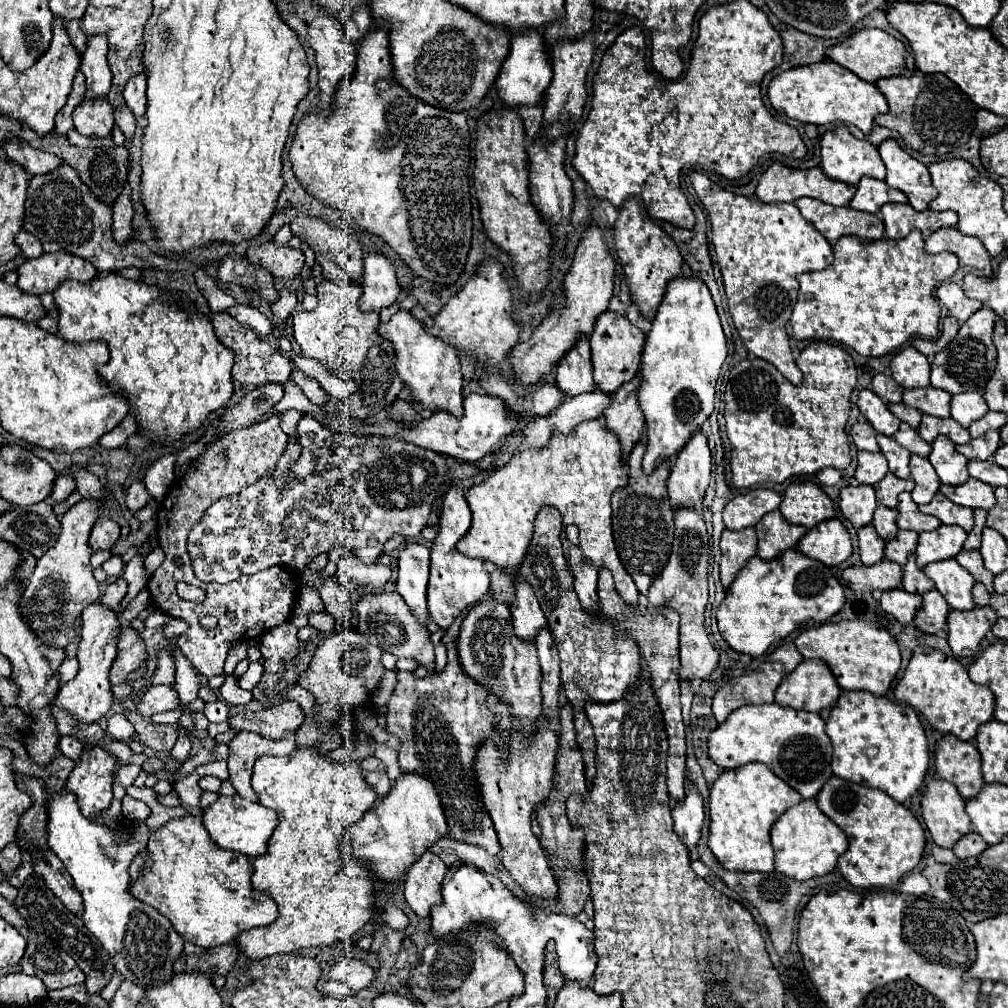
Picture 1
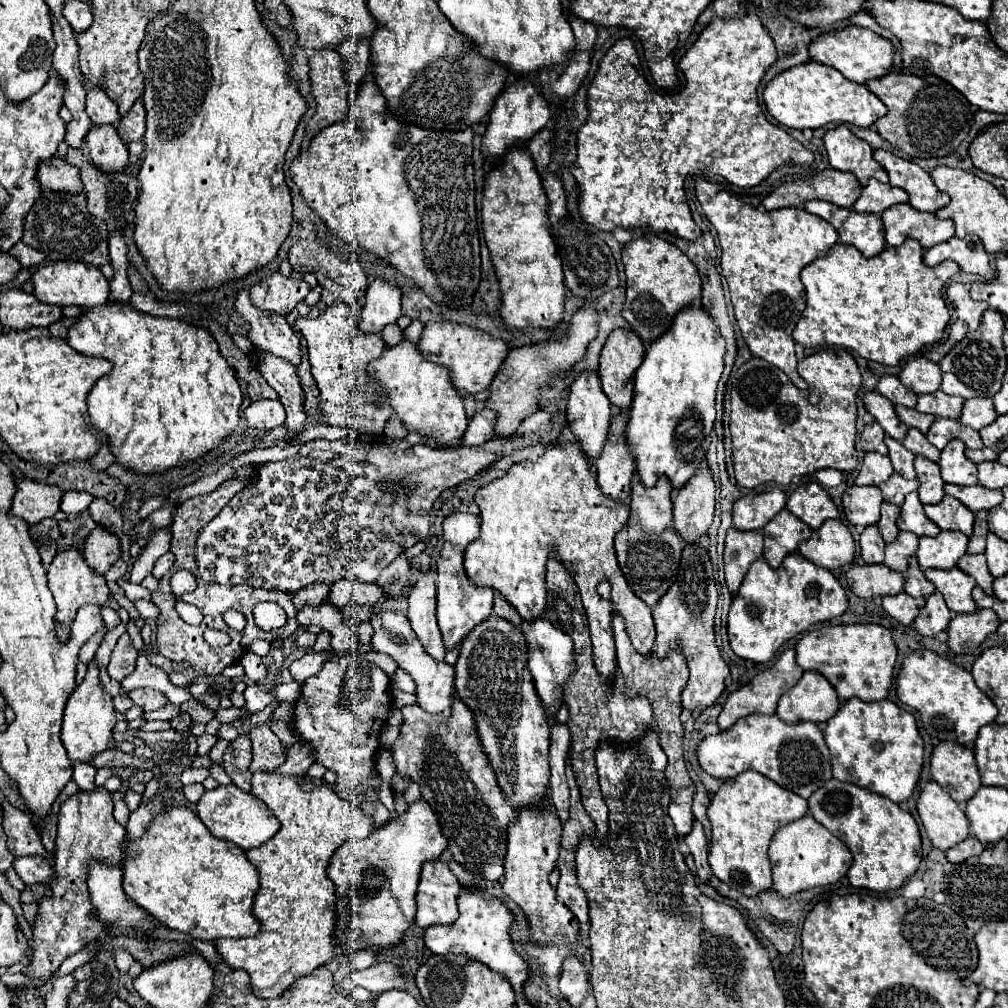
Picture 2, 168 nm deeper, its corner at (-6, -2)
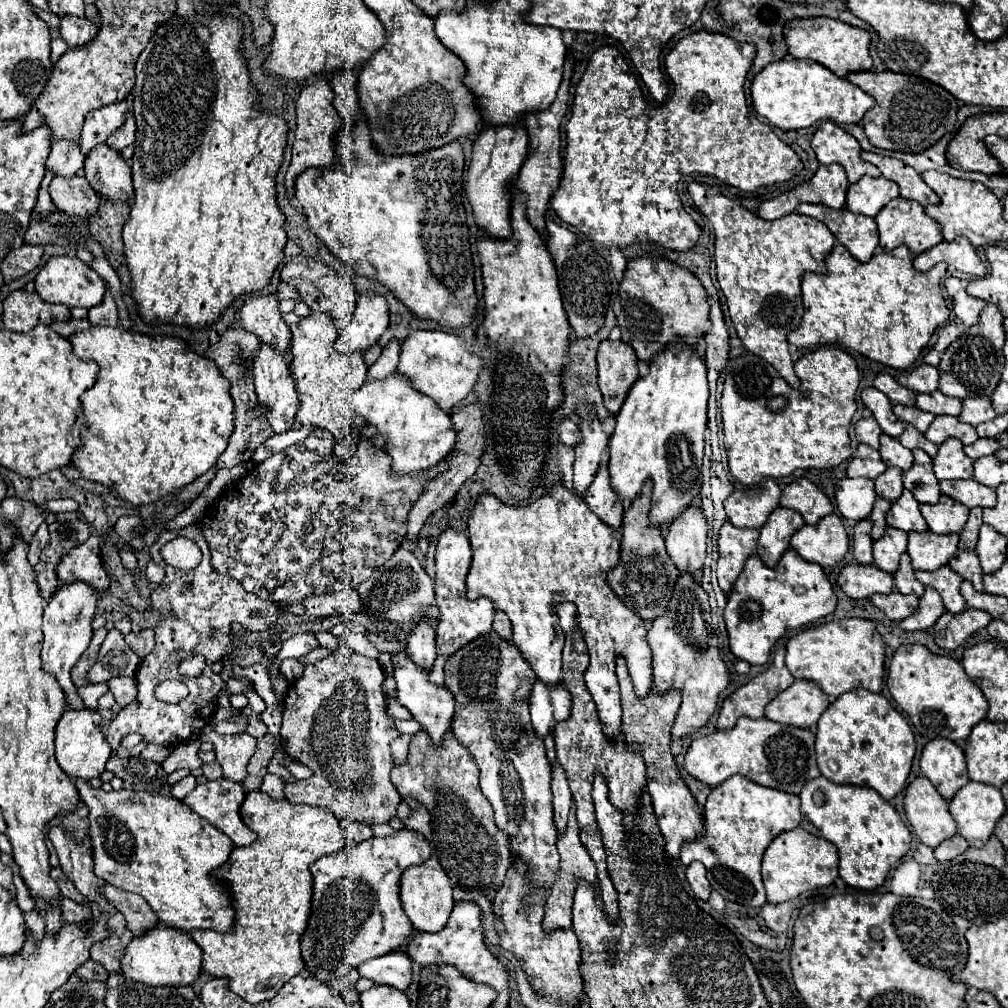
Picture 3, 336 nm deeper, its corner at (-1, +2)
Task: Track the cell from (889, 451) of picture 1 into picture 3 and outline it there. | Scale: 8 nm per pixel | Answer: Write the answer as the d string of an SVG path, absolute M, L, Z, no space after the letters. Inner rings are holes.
M881 434L881 458L887 466L897 466L901 470L909 470L913 464L913 454L905 446L899 444L897 438L891 438L887 434Z

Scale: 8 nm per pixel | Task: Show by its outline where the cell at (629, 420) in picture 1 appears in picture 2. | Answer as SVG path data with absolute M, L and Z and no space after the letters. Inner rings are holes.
M622 410L622 414L612 420L604 450L596 460L596 482L600 484L600 490L604 490L604 496L620 502L628 500L634 476L634 460L624 438L626 420L628 410Z

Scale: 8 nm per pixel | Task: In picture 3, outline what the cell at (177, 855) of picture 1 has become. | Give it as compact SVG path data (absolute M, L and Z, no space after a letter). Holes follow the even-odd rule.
M75 778L75 786L79 790L79 798L89 806L89 836L95 846L95 874L99 878L121 890L143 896L165 926L179 930L231 932L235 922L233 898L229 896L227 886L223 888L223 882L211 874L227 860L234 848L228 836L201 816L193 814L191 808L187 808L181 800L163 796L159 792L103 792L79 778Z

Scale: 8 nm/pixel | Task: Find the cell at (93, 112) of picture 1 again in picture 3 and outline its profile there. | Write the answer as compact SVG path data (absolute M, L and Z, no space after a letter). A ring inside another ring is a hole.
M99 144L89 152L83 170L97 194L103 194L113 202L123 202L133 196L131 168L121 152L115 152L107 144Z

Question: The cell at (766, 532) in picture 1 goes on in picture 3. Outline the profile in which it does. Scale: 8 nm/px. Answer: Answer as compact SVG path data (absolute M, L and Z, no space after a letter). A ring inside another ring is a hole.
M777 506L765 526L761 528L761 536L759 536L759 544L757 544L757 554L761 556L761 560L769 566L775 568L775 564L779 562L779 558L783 556L785 550L789 550L789 540L791 536L803 526L803 518L799 512Z

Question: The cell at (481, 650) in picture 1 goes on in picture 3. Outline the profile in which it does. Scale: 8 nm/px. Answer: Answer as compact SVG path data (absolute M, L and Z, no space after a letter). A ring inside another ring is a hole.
M495 630L477 640L471 640L459 652L447 658L445 662L445 686L455 696L455 718L453 718L453 732L461 744L469 748L473 754L479 770L481 770L481 790L491 802L495 810L495 824L507 832L509 848L513 856L525 860L531 868L527 878L547 890L555 880L555 872L559 868L559 854L557 854L557 826L553 822L553 804L551 804L551 764L545 754L543 740L535 734L535 728L529 718L529 696L535 684L535 672L515 648L513 642L503 640Z

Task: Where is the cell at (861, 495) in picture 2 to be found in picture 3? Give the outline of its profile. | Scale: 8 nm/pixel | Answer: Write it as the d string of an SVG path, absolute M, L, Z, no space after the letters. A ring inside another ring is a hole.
M841 478L835 484L835 500L839 512L853 522L865 520L877 500L873 480L869 478Z

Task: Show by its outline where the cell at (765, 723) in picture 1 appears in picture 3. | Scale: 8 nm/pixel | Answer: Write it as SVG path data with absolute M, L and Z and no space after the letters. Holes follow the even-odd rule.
M739 718L731 730L715 730L709 736L695 738L685 754L685 770L711 788L733 774L743 774L761 786L799 794L809 780L821 776L813 744L815 734L807 728L777 724L769 718Z

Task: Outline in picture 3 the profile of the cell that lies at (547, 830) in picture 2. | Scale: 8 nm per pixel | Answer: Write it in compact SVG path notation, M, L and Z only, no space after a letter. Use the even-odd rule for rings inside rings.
M515 866L507 870L507 876L495 898L493 910L499 918L497 930L501 936L501 946L509 950L529 976L529 982L545 996L557 998L567 1004L577 1004L583 992L583 980L579 974L579 960L581 948L575 932L571 928L557 928L547 932L543 928L543 908L547 902L547 890L539 886L527 884L529 878L525 874L517 874Z

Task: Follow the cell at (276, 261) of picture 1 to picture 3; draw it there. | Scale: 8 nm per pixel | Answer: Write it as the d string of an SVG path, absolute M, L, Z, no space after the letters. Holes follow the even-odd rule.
M277 292L249 296L241 308L241 326L261 342L281 348L281 352L285 352L291 342L291 332L279 312Z

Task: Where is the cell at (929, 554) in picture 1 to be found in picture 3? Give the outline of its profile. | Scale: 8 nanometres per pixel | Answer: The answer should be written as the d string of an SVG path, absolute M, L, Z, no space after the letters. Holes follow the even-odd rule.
M911 532L907 552L915 570L937 570L957 554L959 534Z

